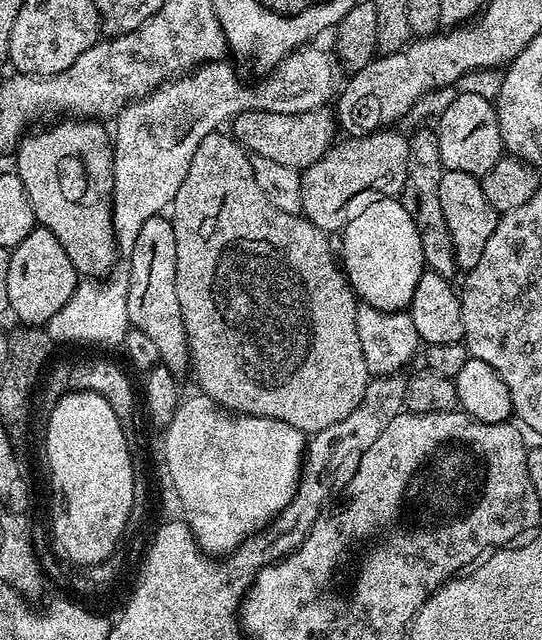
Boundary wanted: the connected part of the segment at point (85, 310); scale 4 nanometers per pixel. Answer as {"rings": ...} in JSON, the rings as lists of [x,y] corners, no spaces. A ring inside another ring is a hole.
{"rings":[[[121,262],[104,278],[85,278],[77,285],[77,289],[67,298],[67,306],[62,306],[55,315],[43,325],[46,334],[58,345],[61,344],[106,344],[113,348],[121,346],[125,335],[131,329],[127,318],[127,290],[129,289],[129,266]]]}

